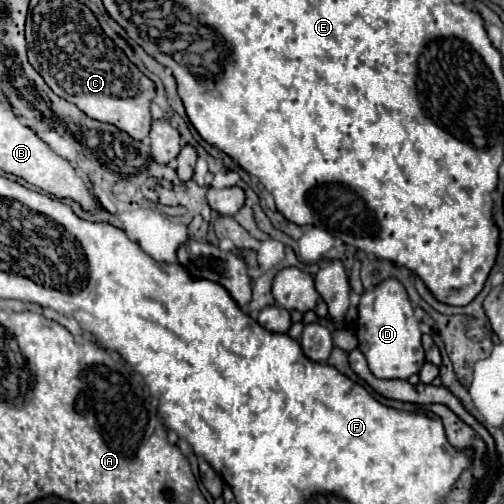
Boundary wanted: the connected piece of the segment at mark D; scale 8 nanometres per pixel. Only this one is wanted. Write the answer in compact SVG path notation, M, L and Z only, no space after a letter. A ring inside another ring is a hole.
M388 278L384 282L380 282L374 290L366 290L360 296L358 320L356 320L356 338L358 338L358 348L366 356L370 372L376 378L408 380L412 374L418 374L420 368L424 366L424 350L422 350L422 344L420 344L420 322L414 316L412 304L410 304L408 294L406 294L406 288L396 278Z

